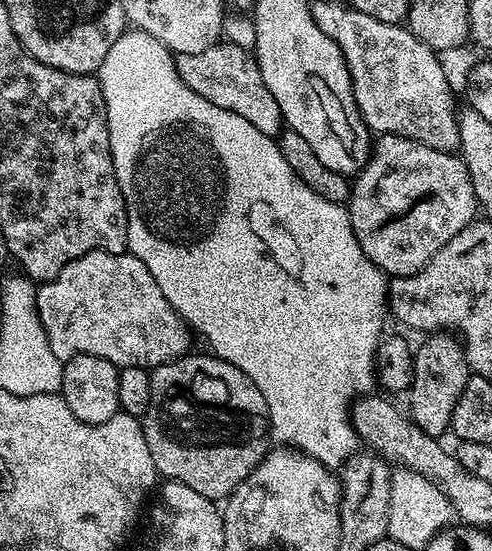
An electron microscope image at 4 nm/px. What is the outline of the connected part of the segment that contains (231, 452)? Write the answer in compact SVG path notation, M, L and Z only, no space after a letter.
M190 353L152 368L151 405L143 426L158 476L179 481L208 499L225 501L267 454L269 410L247 373L226 359L204 354Z

